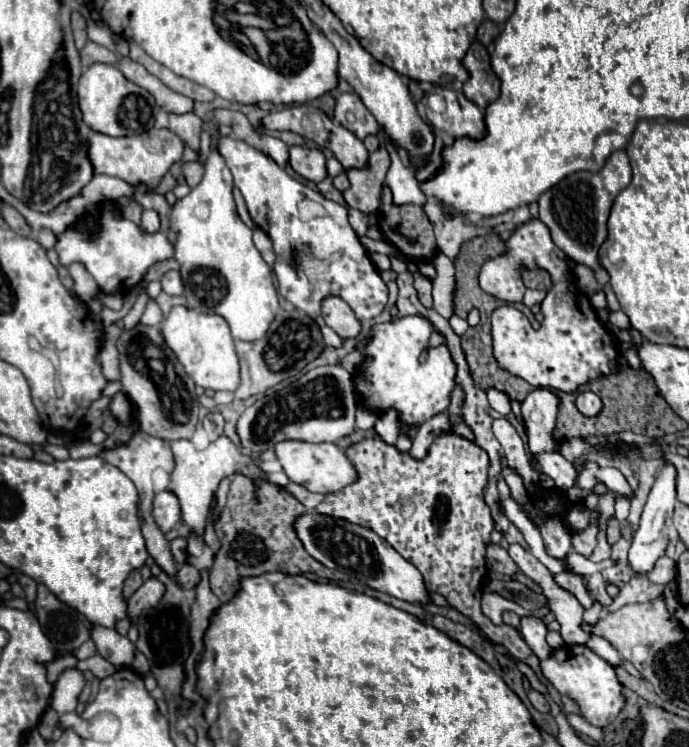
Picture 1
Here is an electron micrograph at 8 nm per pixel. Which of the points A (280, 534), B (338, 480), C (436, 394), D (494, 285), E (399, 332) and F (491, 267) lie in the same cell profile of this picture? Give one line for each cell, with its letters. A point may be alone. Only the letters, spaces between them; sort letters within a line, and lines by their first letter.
A
B
C E
D F

